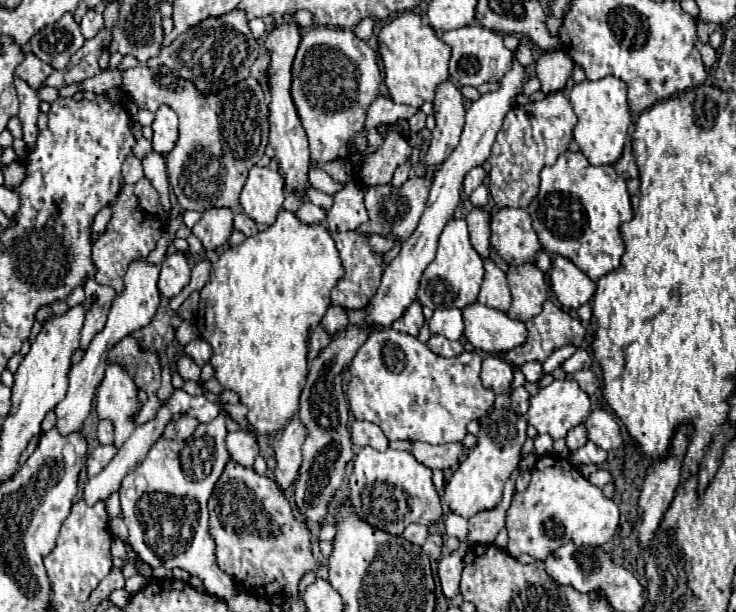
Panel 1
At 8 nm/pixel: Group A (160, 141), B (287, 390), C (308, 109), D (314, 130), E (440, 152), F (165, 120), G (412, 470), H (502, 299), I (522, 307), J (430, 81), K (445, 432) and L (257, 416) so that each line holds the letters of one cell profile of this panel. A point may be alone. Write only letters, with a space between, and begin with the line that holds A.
A F
B L
C D
E
G
H
I
J
K

